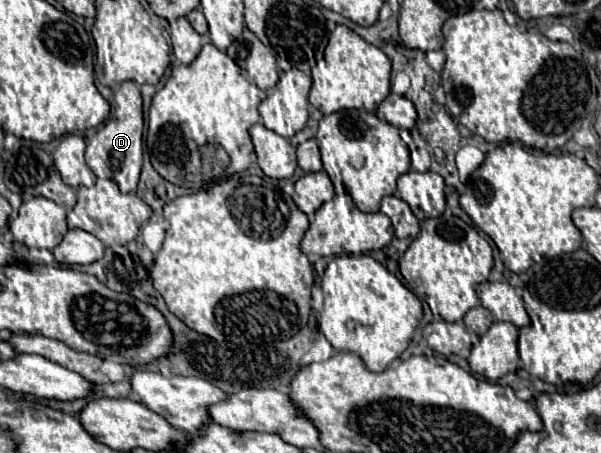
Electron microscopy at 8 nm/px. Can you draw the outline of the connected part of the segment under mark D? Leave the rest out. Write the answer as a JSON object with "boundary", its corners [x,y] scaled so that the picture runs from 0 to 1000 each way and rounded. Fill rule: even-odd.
{"boundary":[[[225,179],[201,183],[198,201],[191,205],[188,249],[181,267],[171,272],[145,311],[141,355],[161,391],[191,400],[201,426],[221,426],[228,417],[231,377],[238,362],[238,221]]]}

